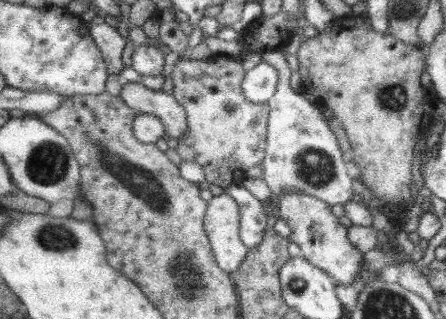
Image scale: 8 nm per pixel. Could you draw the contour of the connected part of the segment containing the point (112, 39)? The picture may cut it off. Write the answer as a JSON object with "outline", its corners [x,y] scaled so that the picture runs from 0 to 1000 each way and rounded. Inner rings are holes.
{"outline":[[[238,66],[226,75],[204,75],[202,82],[197,91],[200,110],[209,116],[217,147],[226,157],[229,179],[238,191],[242,235],[269,235],[278,210],[271,166],[276,166],[283,122],[271,116],[262,88],[240,75]]]}

